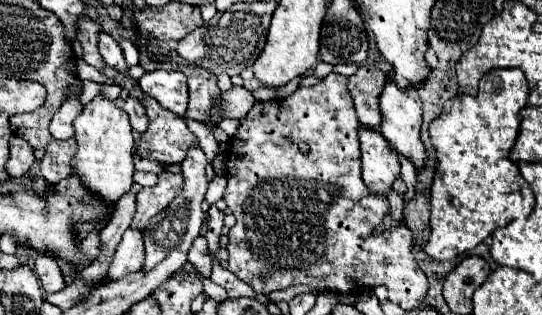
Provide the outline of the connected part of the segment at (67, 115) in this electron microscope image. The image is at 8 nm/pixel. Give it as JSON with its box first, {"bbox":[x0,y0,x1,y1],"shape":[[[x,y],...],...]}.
{"bbox":[50,98,82,140],"shape":[[[68,98],[60,110],[54,114],[52,122],[50,122],[50,134],[56,138],[56,140],[68,140],[68,138],[74,138],[74,118],[82,112],[82,106],[78,102],[78,98]]]}

